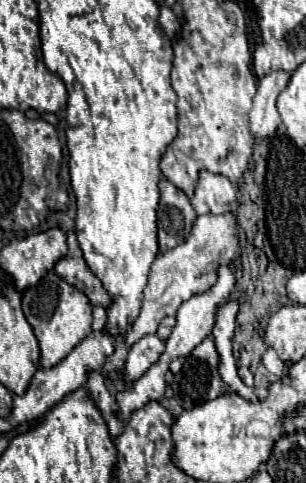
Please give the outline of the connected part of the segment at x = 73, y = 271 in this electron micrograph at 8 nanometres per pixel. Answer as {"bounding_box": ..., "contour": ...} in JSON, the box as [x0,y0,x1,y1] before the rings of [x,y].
{"bounding_box":[55,257,109,307],"contour":[[[61,257],[55,263],[55,273],[65,283],[69,283],[69,285],[77,287],[81,293],[85,293],[93,305],[105,307],[105,303],[109,303],[109,295],[105,295],[101,281],[89,271],[89,267],[85,267],[83,257]]]}

